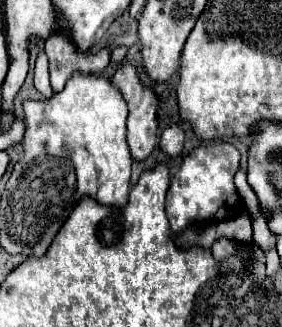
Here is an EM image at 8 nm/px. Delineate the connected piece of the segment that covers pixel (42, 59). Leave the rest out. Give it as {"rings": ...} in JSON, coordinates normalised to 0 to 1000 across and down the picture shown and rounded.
{"rings":[[[142,131],[142,168],[128,180],[128,211],[121,211],[121,266],[156,291],[156,297],[177,297],[191,278],[177,266],[177,248],[170,248],[170,174],[149,150],[149,131]]]}

